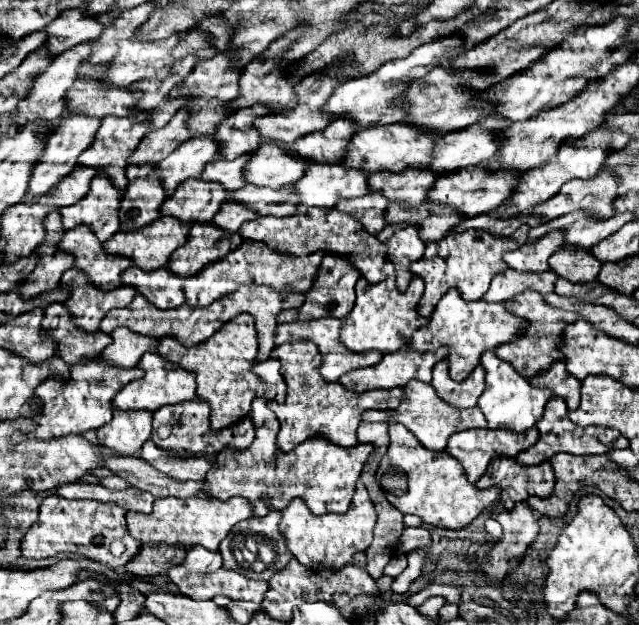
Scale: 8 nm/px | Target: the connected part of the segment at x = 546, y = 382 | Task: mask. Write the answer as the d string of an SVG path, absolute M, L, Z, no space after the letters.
M555 361L549 369L545 369L543 373L535 375L529 379L533 385L537 387L549 387L553 391L553 395L563 397L567 401L569 409L579 407L579 399L581 399L581 381L571 377L563 365L563 361Z

